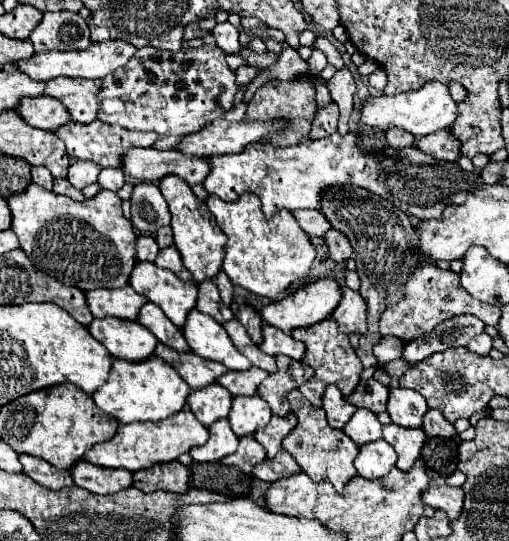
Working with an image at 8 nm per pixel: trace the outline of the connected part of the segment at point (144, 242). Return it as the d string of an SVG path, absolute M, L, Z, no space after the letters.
M140 235L138 237L138 241L136 241L136 259L154 261L158 251L160 251L160 247L158 247L154 237L150 237L150 235Z

